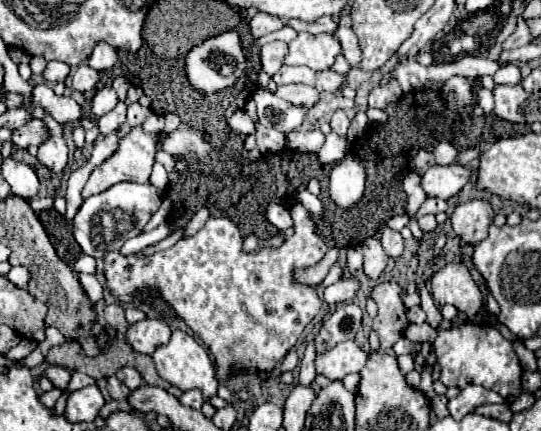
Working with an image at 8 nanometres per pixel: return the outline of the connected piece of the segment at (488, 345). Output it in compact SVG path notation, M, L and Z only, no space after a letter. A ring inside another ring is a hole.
M465 322L459 328L443 330L443 332L439 332L437 340L433 342L433 350L435 350L437 362L441 366L439 380L447 388L449 386L465 388L467 384L479 384L479 386L485 386L485 388L497 392L503 400L507 400L507 394L511 398L519 398L523 392L523 386L521 386L523 368L519 364L515 348L493 326Z

